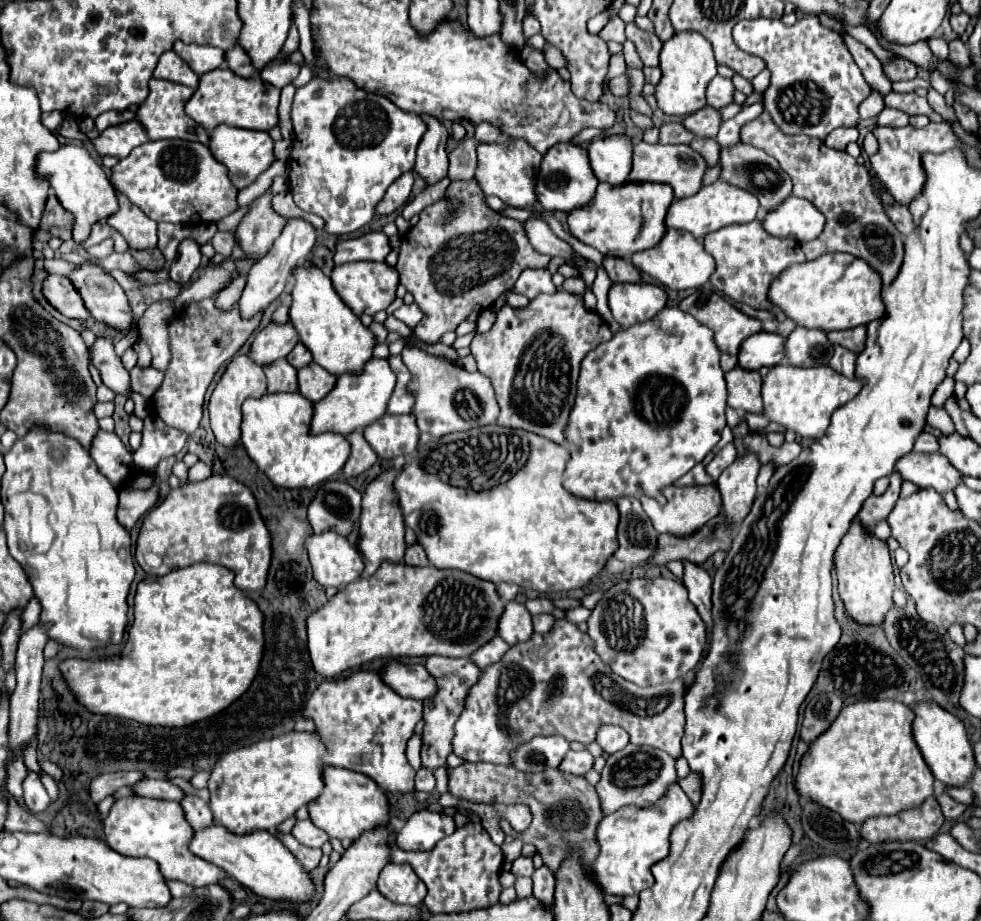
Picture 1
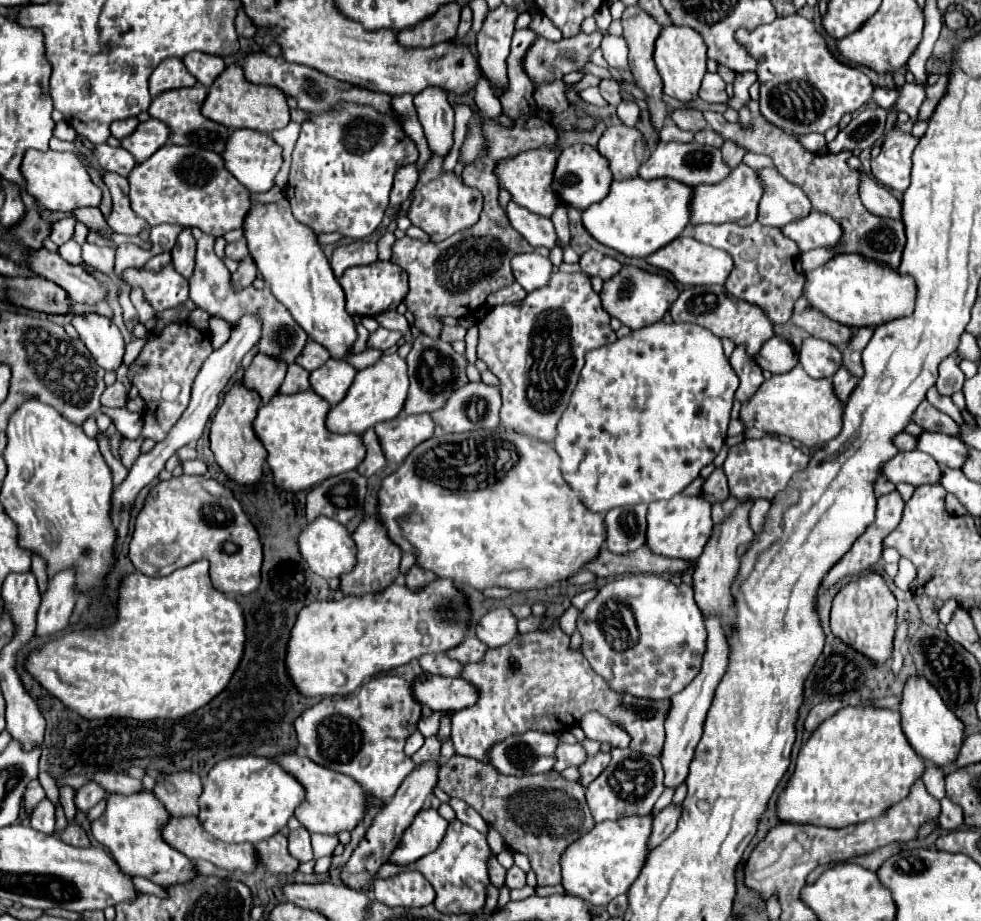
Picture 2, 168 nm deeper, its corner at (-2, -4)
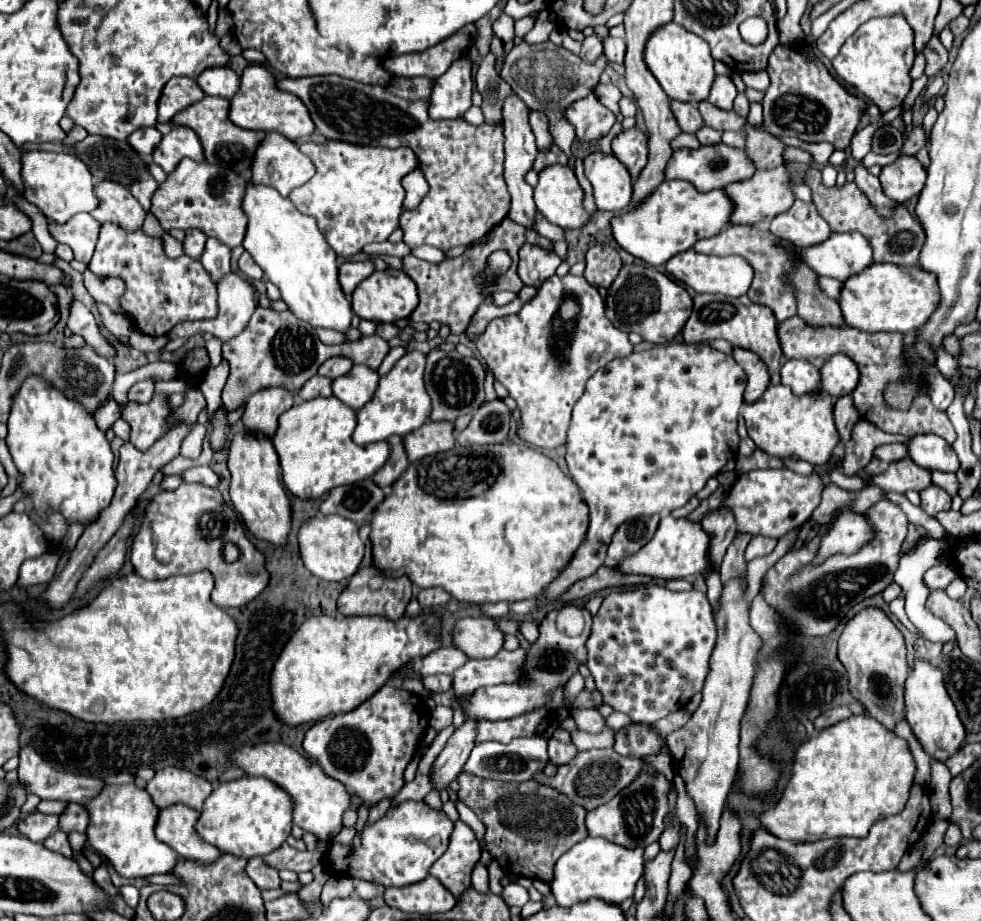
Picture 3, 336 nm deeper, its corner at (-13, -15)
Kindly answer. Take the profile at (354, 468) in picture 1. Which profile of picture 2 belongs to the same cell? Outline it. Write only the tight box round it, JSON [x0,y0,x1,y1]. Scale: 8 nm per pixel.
[356,428,386,476]

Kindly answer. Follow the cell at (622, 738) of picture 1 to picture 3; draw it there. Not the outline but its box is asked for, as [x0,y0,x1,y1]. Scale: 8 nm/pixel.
[571,709,607,733]

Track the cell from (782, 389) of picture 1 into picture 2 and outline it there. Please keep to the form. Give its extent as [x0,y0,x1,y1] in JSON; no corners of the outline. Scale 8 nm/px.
[740,364,842,448]

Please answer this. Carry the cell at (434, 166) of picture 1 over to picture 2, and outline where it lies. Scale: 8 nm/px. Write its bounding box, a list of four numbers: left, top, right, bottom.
[414,86,454,156]

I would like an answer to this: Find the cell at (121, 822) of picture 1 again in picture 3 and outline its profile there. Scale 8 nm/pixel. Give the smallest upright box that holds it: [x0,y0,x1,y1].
[85,785,177,877]

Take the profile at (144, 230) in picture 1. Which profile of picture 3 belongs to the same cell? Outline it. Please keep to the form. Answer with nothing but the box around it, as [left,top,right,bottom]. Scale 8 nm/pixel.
[91,181,147,231]

